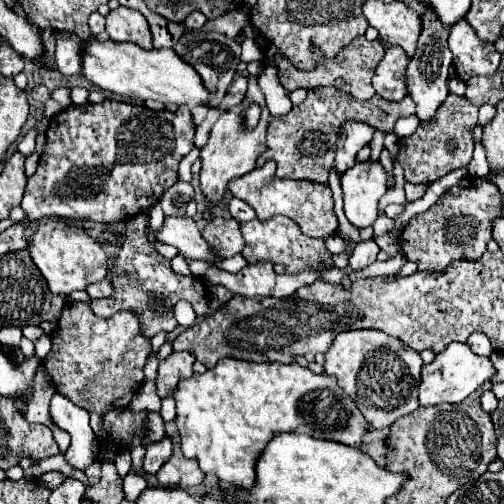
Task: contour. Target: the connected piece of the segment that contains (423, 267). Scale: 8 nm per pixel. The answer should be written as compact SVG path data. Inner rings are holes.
M464 177L436 205L410 219L400 235L402 253L418 265L418 271L444 271L456 259L476 261L486 253L492 225L498 217L502 217L500 189L480 177Z

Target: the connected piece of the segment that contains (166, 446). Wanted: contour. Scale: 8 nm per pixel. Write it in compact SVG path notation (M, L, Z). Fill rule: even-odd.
M164 437L162 441L150 443L146 447L144 455L144 471L146 473L158 473L158 469L172 457L172 439Z

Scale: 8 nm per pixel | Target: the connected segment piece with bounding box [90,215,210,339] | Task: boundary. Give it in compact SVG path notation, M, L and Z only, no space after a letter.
M136 215L126 221L126 241L112 267L112 283L116 285L116 293L108 299L92 301L90 305L98 317L112 317L118 311L134 311L140 319L140 329L144 337L150 339L162 331L172 333L178 327L178 321L174 319L174 305L180 299L192 303L196 315L204 317L210 313L208 307L210 297L200 277L184 277L172 271L170 261L162 257L148 241L148 233L146 233L148 223L150 219L146 215Z

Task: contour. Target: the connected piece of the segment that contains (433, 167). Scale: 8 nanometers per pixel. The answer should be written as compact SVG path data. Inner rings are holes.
M448 95L448 99L442 103L442 107L436 111L436 117L424 123L422 127L416 129L414 135L400 139L400 163L404 167L406 181L410 183L426 183L426 181L436 181L438 177L466 167L472 159L474 151L474 139L472 131L478 125L478 107L468 105L464 97L458 95ZM454 141L454 149L448 149L448 143Z

